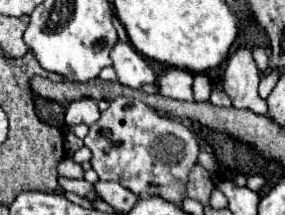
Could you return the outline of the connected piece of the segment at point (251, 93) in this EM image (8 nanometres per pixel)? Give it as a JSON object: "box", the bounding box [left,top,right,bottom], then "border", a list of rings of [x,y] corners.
{"box":[223,49,267,113],"border":[[[237,49],[227,59],[227,69],[223,75],[223,89],[231,97],[233,107],[251,109],[253,113],[267,113],[267,101],[257,97],[261,73],[253,61],[251,49]]]}

